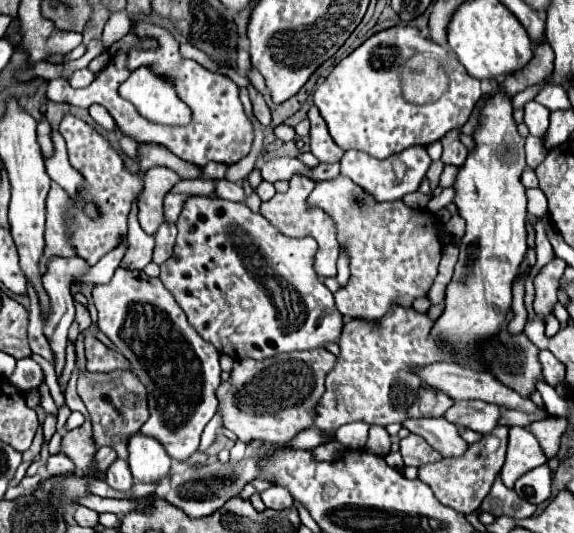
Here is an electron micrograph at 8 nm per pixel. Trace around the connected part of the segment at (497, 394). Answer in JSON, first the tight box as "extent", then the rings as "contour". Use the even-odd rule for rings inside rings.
{"extent":[414,362,552,418],"contour":[[[434,362],[434,364],[426,364],[426,366],[420,366],[420,368],[414,368],[416,376],[430,388],[438,390],[438,392],[444,392],[448,394],[452,400],[460,402],[460,400],[484,400],[484,402],[492,402],[492,404],[498,404],[498,406],[504,406],[504,408],[510,408],[510,410],[520,410],[520,412],[526,412],[526,414],[536,414],[536,412],[544,412],[546,418],[552,418],[546,410],[542,410],[540,406],[536,406],[530,398],[524,398],[520,396],[518,392],[514,392],[512,388],[508,388],[506,384],[502,384],[496,376],[492,374],[484,374],[484,372],[474,372],[470,368],[458,368],[456,364],[452,362]]]}

